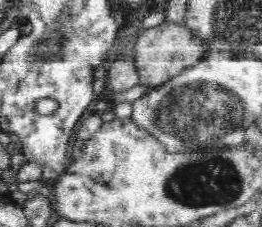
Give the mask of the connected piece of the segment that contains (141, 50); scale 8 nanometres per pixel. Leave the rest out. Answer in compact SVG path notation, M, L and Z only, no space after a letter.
M161 23L158 26L140 30L132 42L132 63L138 76L138 86L152 88L162 85L183 69L198 62L207 52L200 41L194 40L180 24Z

